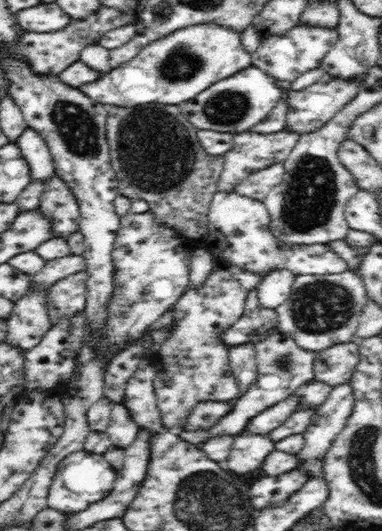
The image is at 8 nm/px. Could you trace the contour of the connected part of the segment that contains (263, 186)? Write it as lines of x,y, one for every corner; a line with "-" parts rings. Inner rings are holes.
282,163
263,168
249,174
248,178
233,188
233,191
254,200
263,200
273,190
274,186
280,184
284,171
284,164

